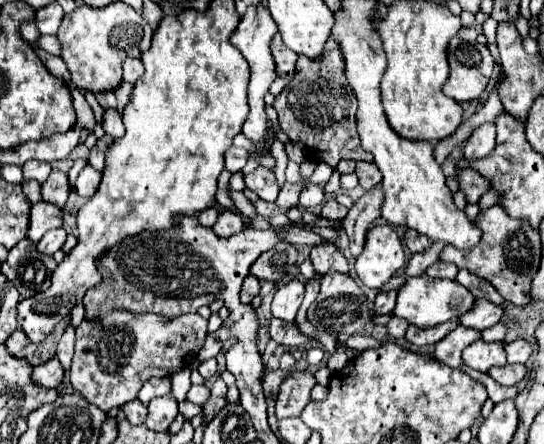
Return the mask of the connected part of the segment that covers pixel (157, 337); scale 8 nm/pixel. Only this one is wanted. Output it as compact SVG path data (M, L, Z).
M114 310L102 320L84 320L76 328L70 384L82 398L104 412L120 408L138 396L138 390L148 378L164 378L190 366L204 344L206 324L208 322L198 314L182 314L166 322L156 314L134 316L124 310Z

